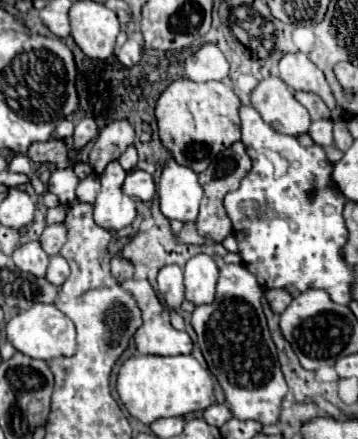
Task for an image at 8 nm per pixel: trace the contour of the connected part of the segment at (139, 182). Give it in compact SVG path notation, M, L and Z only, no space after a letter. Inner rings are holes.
M132 170L126 174L126 180L122 184L122 192L132 196L134 200L152 200L156 194L154 180L148 172L144 170Z

